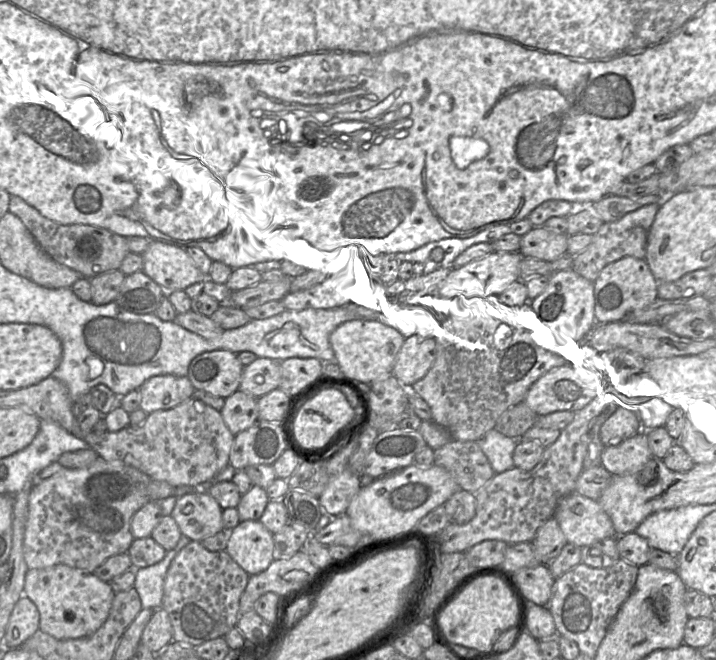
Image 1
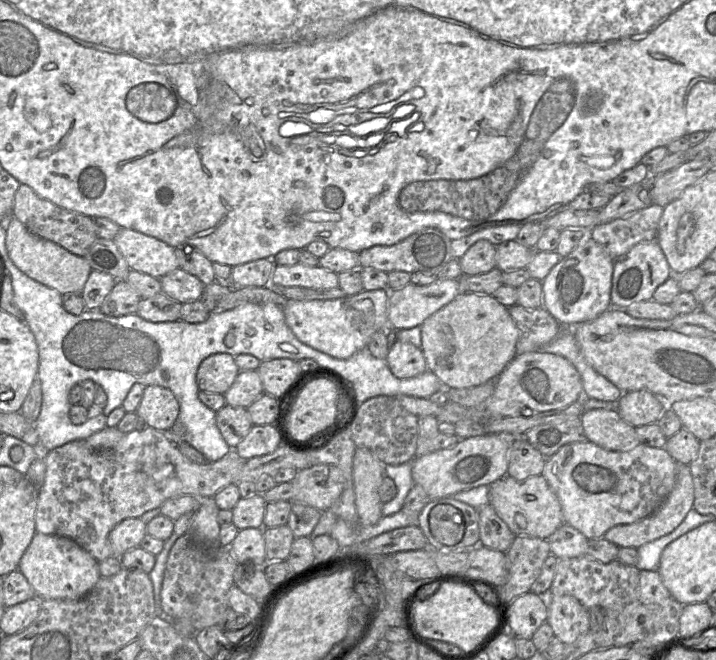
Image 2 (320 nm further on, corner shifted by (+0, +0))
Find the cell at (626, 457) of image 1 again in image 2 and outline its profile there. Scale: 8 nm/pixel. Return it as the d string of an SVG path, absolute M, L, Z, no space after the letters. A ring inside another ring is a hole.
M593 409L581 415L587 440L611 451L628 451L640 444L636 428L626 422L617 410Z

